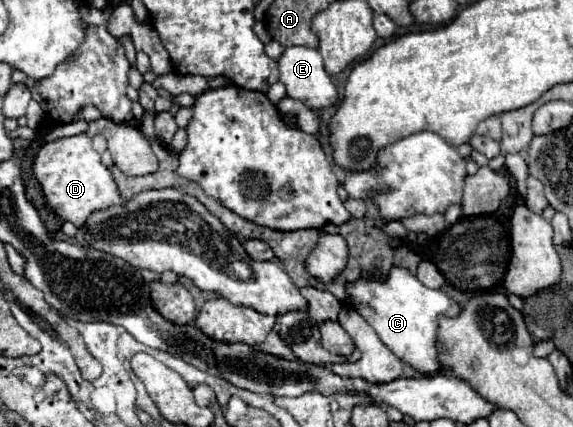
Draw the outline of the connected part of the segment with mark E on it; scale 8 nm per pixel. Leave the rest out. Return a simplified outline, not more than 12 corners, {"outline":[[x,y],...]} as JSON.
{"outline":[[287,47],[279,73],[309,109],[337,101],[317,49]]}

